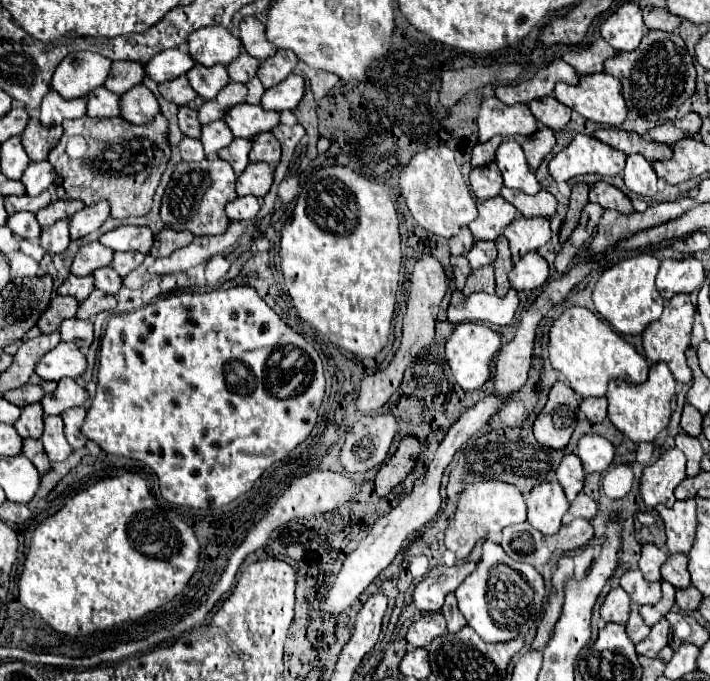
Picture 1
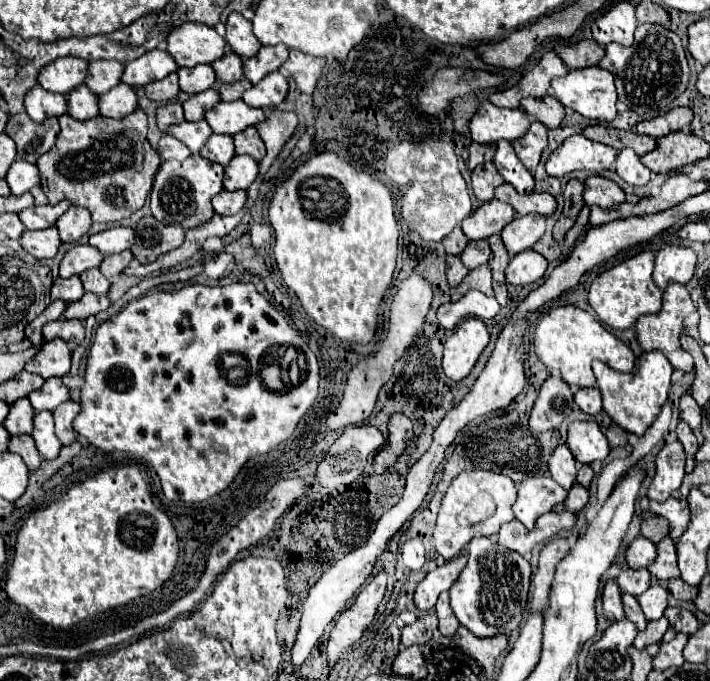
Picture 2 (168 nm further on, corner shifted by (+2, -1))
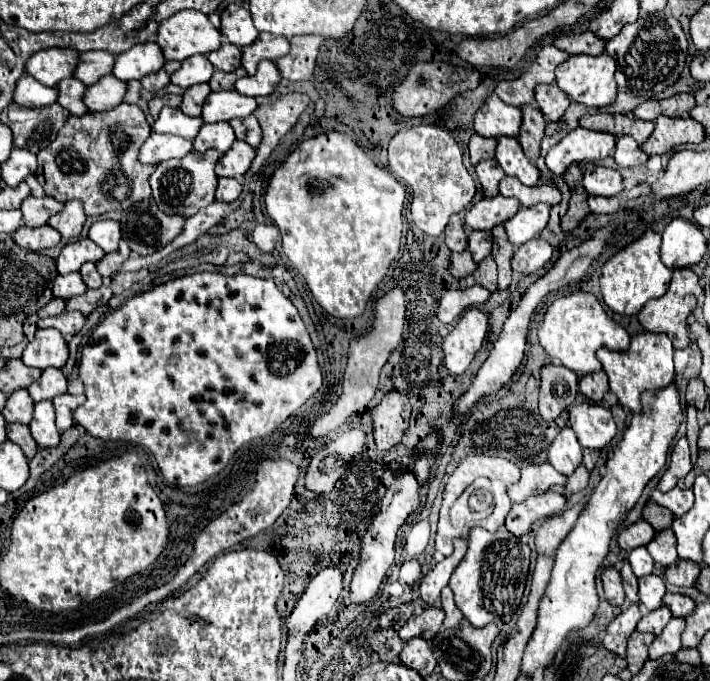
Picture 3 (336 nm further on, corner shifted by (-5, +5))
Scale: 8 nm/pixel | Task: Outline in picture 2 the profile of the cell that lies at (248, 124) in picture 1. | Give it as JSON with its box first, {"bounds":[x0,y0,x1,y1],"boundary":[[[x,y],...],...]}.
{"bounds":[205,100,265,136],"boundary":[[[243,100],[235,102],[219,102],[211,112],[207,112],[205,120],[211,124],[215,134],[229,134],[235,136],[249,126],[257,126],[265,120],[263,110],[255,110],[247,106]]]}

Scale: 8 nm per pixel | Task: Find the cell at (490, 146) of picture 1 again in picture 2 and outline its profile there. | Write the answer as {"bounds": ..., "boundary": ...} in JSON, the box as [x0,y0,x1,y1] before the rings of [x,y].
{"bounds":[467,142,495,170],"boundary":[[[473,142],[469,146],[469,162],[467,162],[469,170],[473,170],[477,164],[489,162],[493,158],[493,154],[495,154],[495,144],[493,142],[491,144],[475,144]]]}

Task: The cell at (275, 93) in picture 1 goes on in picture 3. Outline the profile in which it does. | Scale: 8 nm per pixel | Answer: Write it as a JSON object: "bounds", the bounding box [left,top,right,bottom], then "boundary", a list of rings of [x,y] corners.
{"bounds":[234,60,280,96],"boundary":[[[264,60],[264,62],[258,62],[254,76],[244,76],[236,80],[234,88],[244,96],[268,96],[278,86],[278,82],[280,82],[278,68],[274,66],[274,62]]]}

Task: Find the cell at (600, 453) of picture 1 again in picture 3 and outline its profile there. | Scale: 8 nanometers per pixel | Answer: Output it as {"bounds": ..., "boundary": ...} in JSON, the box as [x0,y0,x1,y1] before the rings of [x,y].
{"bounds":[568,402,616,450],"boundary":[[[582,402],[570,408],[568,424],[574,428],[578,442],[590,450],[602,450],[616,436],[616,424],[610,410],[600,404]]]}

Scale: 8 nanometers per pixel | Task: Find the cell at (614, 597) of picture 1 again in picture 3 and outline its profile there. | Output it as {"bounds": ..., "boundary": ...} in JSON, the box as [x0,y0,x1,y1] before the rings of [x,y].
{"bounds":[602,566,624,606],"boundary":[[[606,566],[602,570],[602,586],[604,586],[604,596],[612,606],[622,606],[624,604],[624,590],[622,590],[622,578],[614,566]]]}

